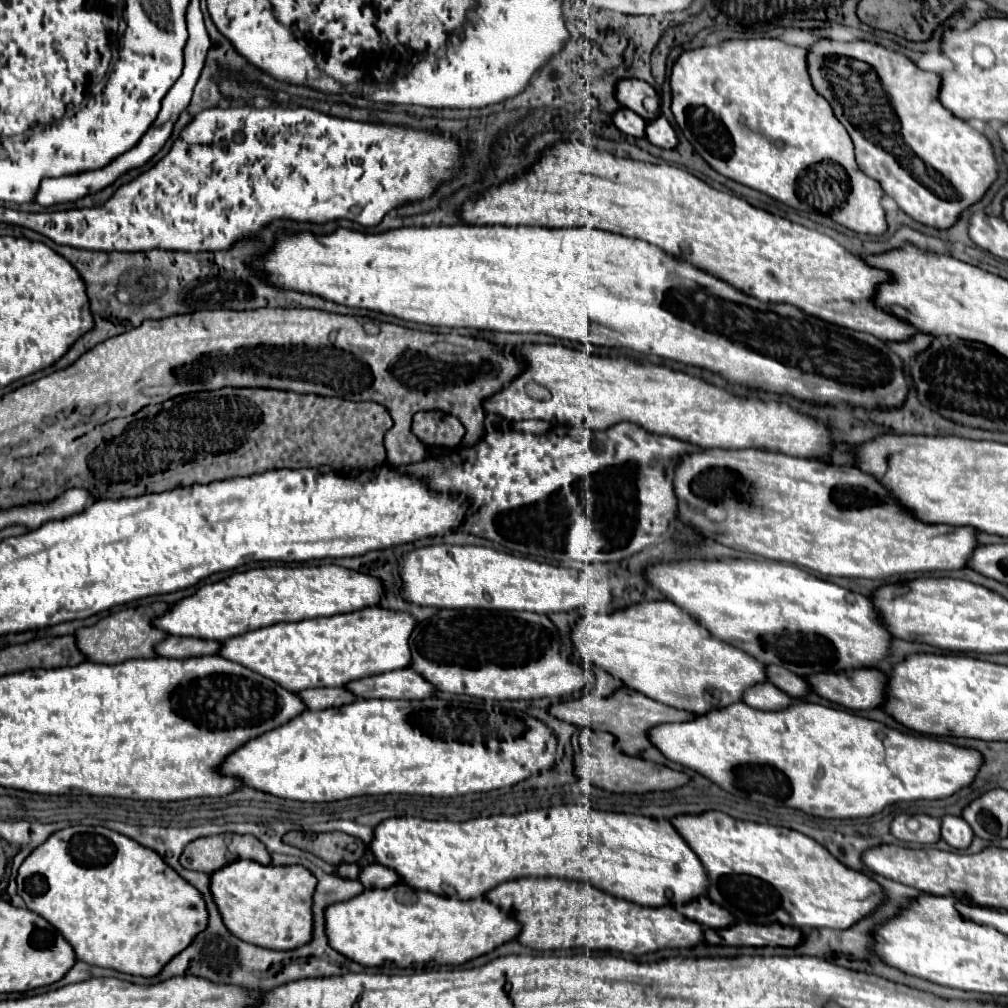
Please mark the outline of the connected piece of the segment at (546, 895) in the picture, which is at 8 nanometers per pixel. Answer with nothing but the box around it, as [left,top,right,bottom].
[486,879,702,955]

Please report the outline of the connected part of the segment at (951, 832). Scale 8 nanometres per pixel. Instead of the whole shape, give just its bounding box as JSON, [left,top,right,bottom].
[942,815,974,849]

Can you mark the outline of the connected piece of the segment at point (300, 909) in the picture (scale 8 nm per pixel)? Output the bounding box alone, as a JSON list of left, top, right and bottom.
[210,861,316,949]

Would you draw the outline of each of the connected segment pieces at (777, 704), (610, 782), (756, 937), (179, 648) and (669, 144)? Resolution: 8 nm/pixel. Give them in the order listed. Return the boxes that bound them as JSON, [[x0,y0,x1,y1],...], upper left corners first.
[[744,681,794,711],[576,733,690,793],[706,923,802,947],[156,635,222,659],[646,117,678,149]]

